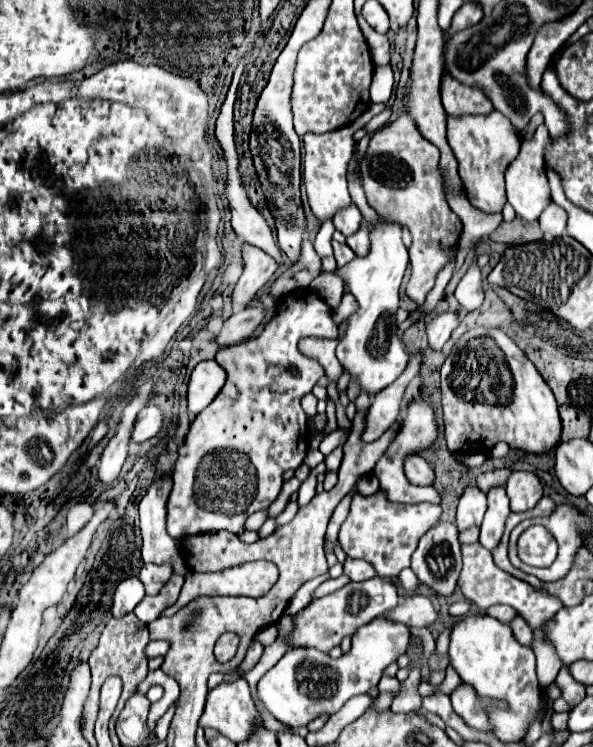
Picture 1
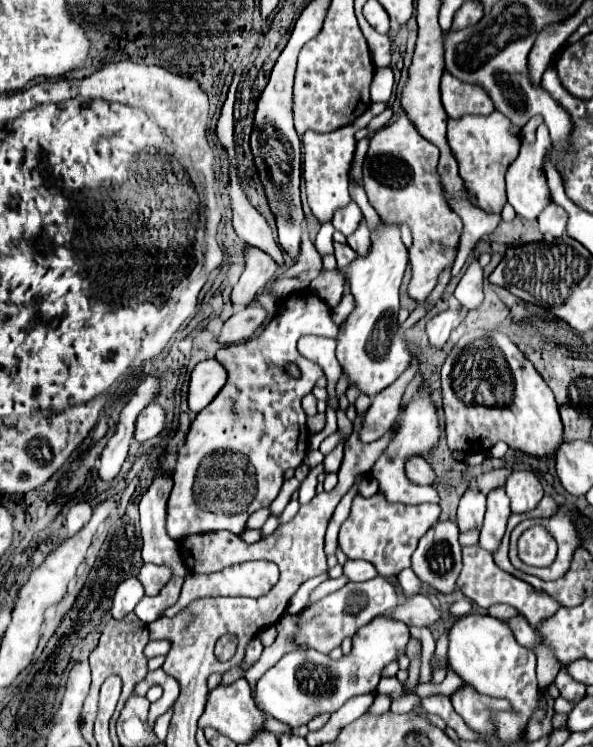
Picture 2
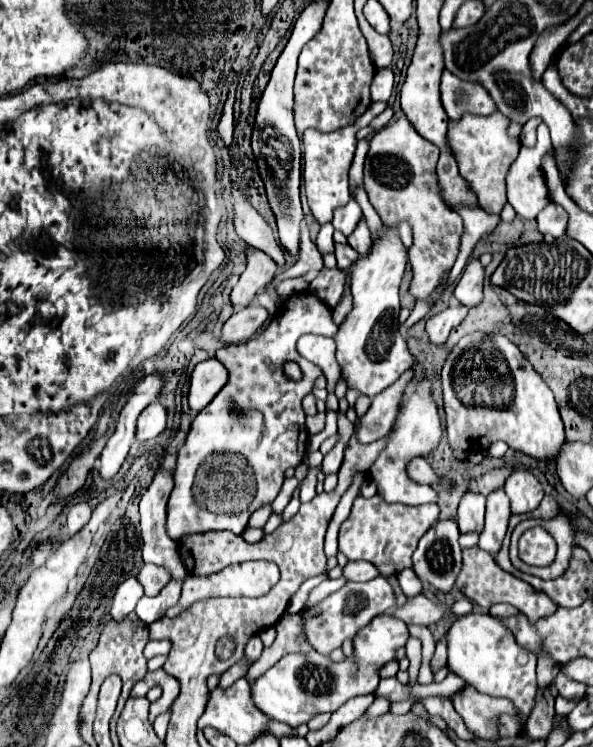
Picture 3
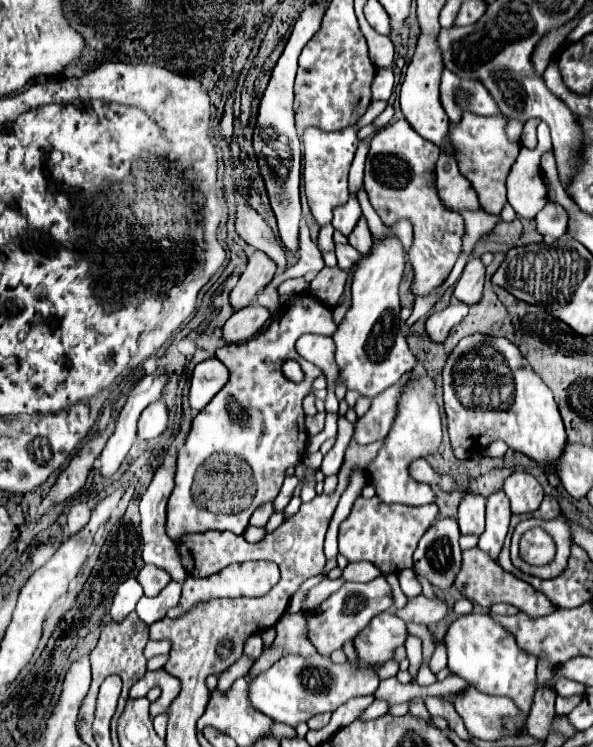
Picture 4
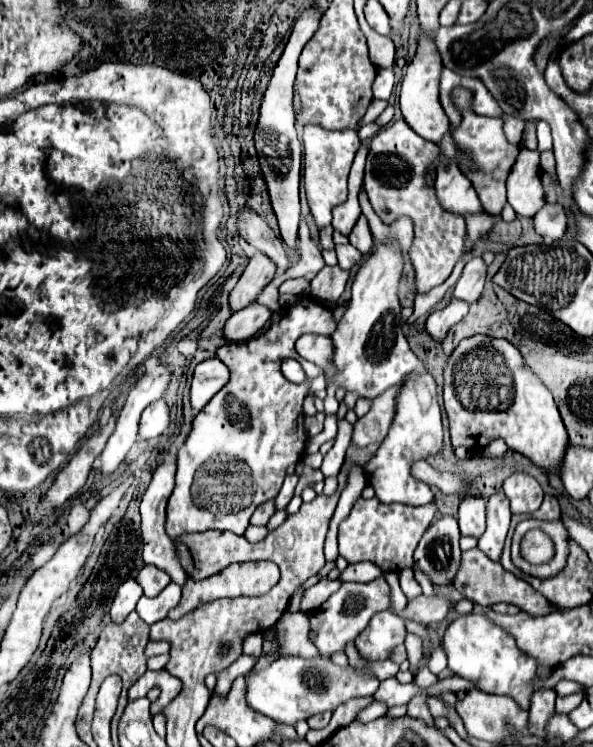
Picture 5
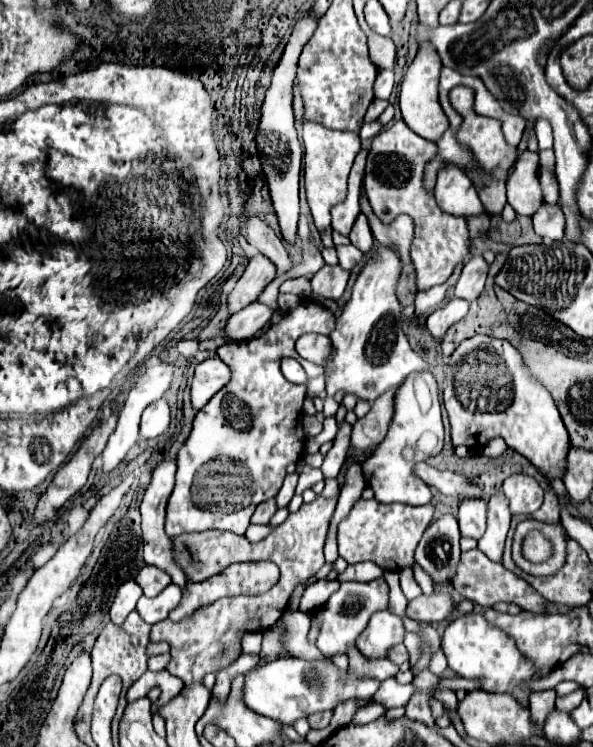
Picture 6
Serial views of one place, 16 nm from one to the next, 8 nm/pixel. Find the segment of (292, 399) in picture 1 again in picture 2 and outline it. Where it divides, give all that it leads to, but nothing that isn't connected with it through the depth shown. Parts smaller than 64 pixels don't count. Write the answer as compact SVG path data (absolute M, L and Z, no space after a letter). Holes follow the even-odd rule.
M298 290L286 296L284 300L280 300L278 308L282 310L268 322L268 326L260 336L250 338L242 344L224 346L216 352L216 360L228 372L228 380L224 388L218 392L218 396L194 418L190 432L186 436L186 442L178 450L176 468L172 472L174 488L168 500L168 534L174 540L180 540L190 534L212 532L212 530L230 530L234 534L244 532L244 524L248 516L274 502L274 498L282 488L284 472L288 468L298 468L306 456L308 430L306 430L306 414L300 406L300 400L314 388L316 380L324 372L316 362L304 358L298 352L296 344L298 344L298 338L306 334L336 338L338 326L332 320L332 308L328 308L328 304L324 304L314 292ZM288 364L298 366L300 370L298 378L292 378L286 372ZM206 456L210 456L208 480L196 476L198 466Z

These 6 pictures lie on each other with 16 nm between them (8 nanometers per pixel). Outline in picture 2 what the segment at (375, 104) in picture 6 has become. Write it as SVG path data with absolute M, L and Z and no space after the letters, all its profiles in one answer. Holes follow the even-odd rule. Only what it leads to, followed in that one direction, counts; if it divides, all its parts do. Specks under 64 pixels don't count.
M370 103L369 108L358 117L353 124L340 128L336 132L306 132L302 136L304 142L304 184L306 184L306 194L308 194L308 204L312 208L312 214L320 222L332 220L334 212L338 208L344 208L344 204L350 202L348 194L348 168L354 158L356 150L356 140L354 132L366 127L369 122L378 114L383 112L387 105L385 103Z

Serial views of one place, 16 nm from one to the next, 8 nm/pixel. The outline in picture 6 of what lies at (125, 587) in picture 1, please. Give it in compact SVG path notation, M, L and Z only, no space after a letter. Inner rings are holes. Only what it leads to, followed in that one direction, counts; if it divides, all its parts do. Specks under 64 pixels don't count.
M128 580L124 582L118 592L116 592L116 598L112 602L112 608L110 608L110 618L114 624L122 624L124 618L136 608L136 602L138 598L142 596L142 588L136 584L136 580Z

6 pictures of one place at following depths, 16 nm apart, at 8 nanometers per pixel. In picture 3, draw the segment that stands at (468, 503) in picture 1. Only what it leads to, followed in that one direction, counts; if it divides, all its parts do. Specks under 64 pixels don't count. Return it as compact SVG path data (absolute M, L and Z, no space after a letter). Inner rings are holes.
M466 490L466 494L460 500L456 516L460 532L472 532L472 530L480 532L480 528L484 526L484 510L486 510L486 496L474 490Z

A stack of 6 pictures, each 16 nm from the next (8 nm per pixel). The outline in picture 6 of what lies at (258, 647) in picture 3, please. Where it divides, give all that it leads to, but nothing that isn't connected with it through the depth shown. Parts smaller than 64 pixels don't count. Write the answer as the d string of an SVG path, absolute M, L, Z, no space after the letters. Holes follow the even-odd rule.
M250 632L242 638L242 650L246 654L260 654L260 644L262 644L262 632Z

